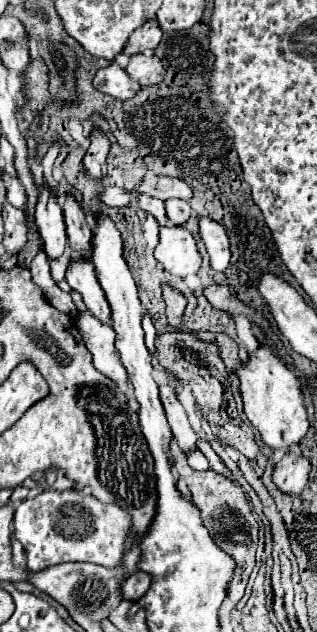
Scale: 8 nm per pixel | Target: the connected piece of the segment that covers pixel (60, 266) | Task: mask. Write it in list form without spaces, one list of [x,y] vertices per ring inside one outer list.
[[[47,259],[49,267],[51,267],[51,275],[55,281],[63,281],[65,279],[65,269],[67,269],[67,261],[61,259]]]

